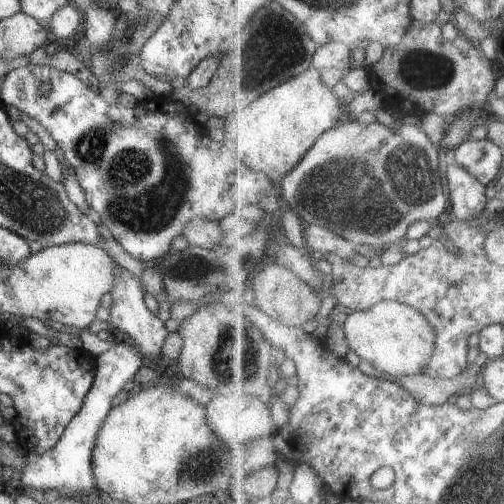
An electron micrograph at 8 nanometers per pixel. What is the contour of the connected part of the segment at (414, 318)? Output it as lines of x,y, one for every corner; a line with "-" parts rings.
382,301
374,308
355,311
344,323
351,348
378,370
392,377
426,373
437,352
438,331
434,323
415,306
400,301

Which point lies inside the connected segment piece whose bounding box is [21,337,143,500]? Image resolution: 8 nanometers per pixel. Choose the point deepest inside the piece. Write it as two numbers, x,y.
67,469

